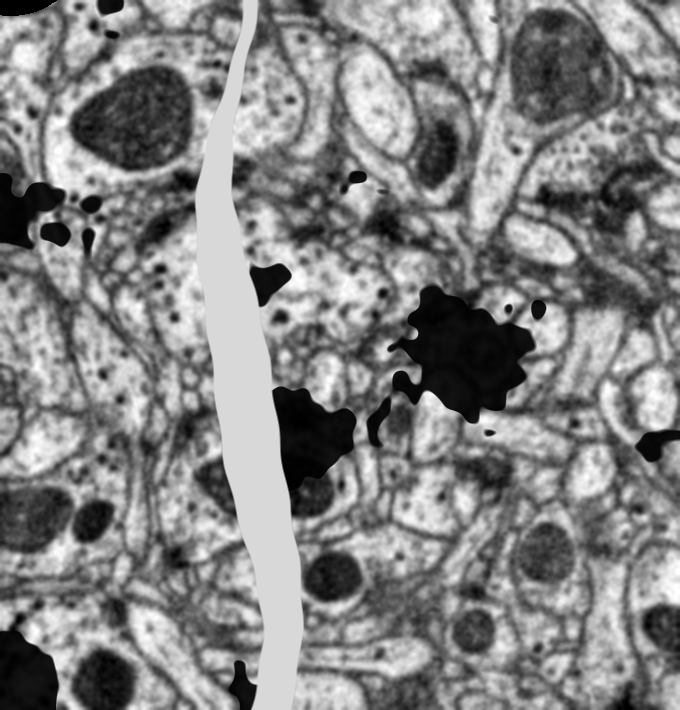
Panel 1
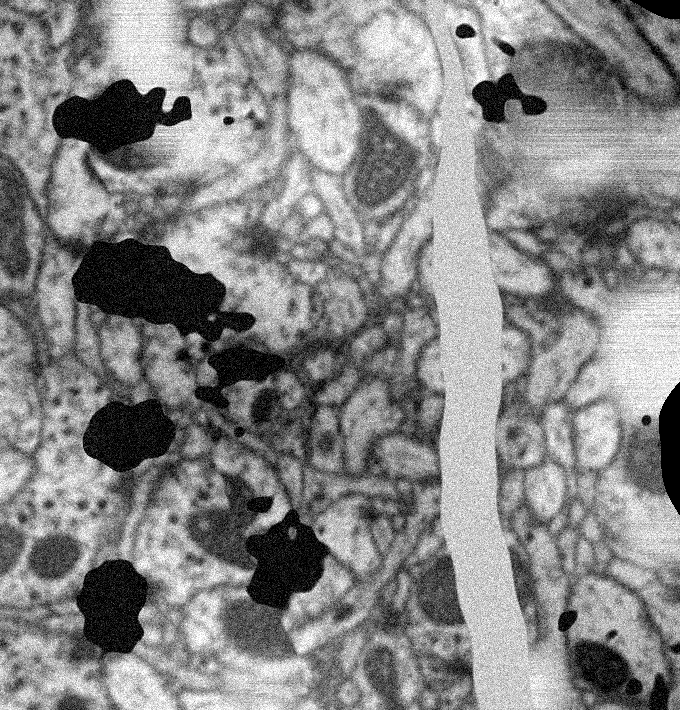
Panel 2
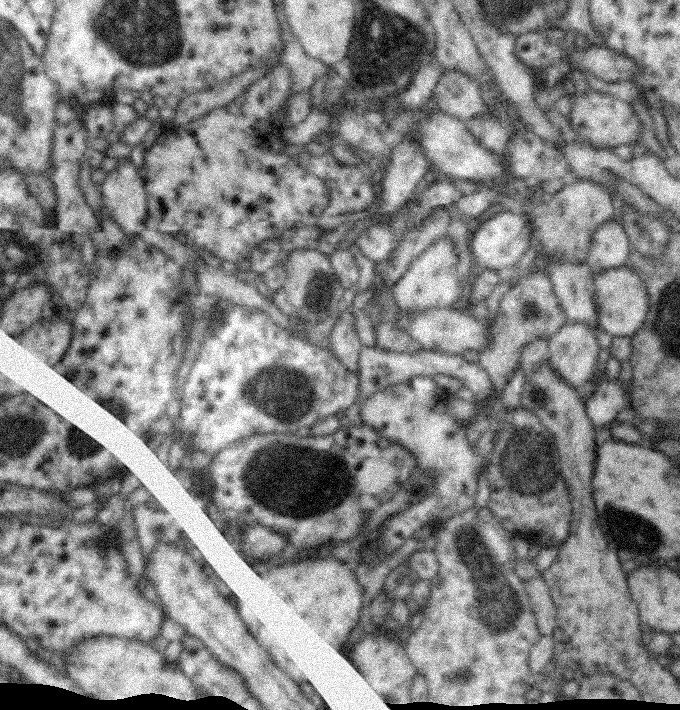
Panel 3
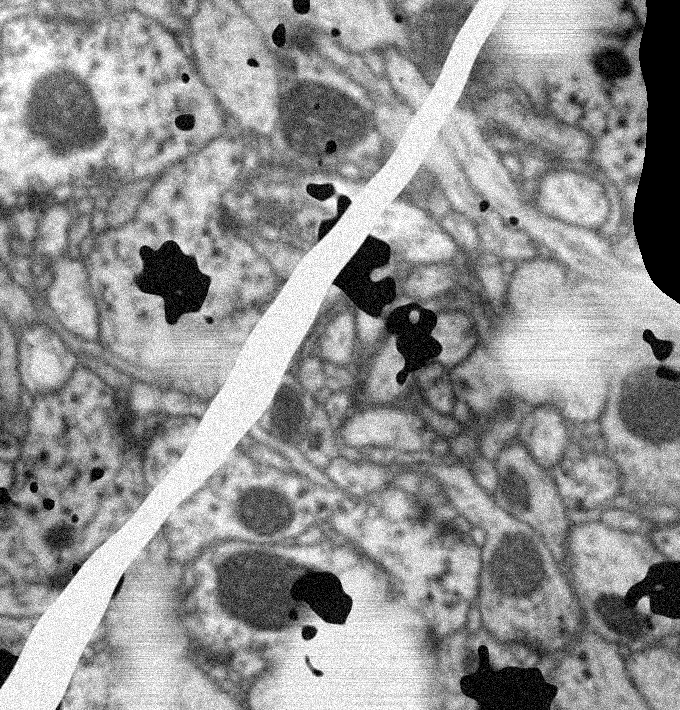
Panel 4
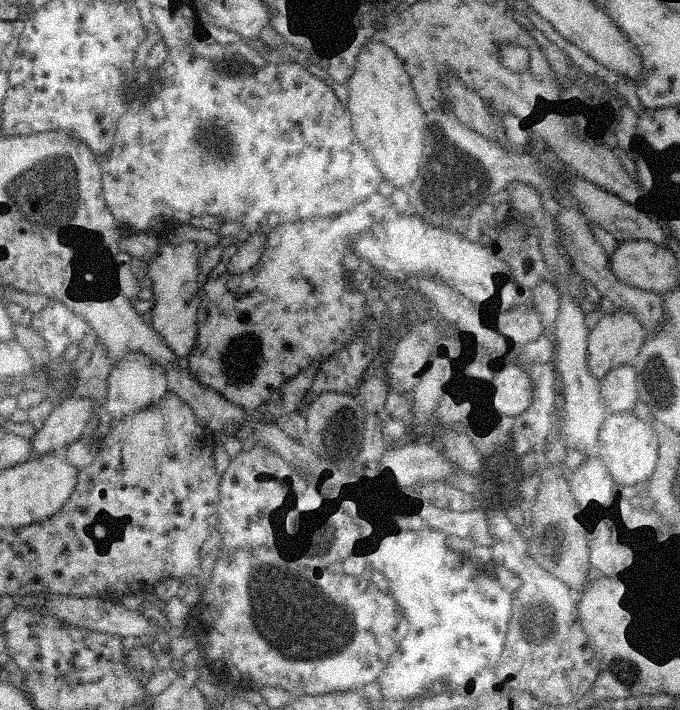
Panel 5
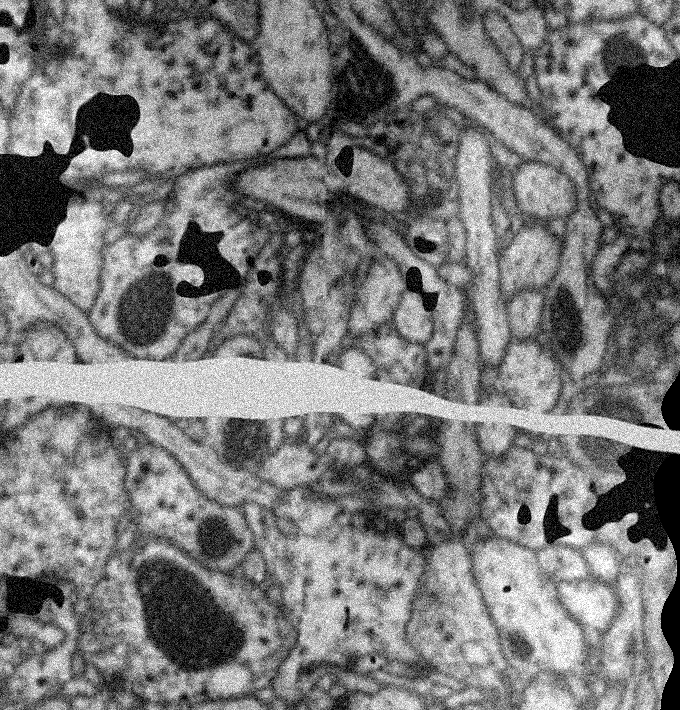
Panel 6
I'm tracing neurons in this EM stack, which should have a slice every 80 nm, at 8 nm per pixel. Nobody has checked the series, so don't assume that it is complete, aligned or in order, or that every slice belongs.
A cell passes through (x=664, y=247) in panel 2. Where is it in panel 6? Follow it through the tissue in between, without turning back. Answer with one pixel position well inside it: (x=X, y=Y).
(x=545, y=192)

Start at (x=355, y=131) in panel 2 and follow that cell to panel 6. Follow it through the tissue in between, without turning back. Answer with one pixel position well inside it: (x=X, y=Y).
(x=295, y=56)

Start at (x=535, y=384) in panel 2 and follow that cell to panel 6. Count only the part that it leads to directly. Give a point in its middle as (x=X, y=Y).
(x=532, y=260)

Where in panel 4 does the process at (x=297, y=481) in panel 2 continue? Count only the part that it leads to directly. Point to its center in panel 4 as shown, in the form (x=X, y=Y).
(x=319, y=443)

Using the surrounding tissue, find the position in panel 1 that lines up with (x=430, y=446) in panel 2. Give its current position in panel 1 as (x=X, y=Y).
(x=514, y=413)

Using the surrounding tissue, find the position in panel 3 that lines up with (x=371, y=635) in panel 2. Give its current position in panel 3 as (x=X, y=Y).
(x=455, y=507)

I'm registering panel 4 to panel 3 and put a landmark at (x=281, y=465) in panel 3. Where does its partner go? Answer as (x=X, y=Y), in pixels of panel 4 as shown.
(x=263, y=575)

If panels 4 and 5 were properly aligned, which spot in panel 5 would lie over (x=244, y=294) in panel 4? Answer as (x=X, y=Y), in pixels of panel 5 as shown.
(x=351, y=344)

